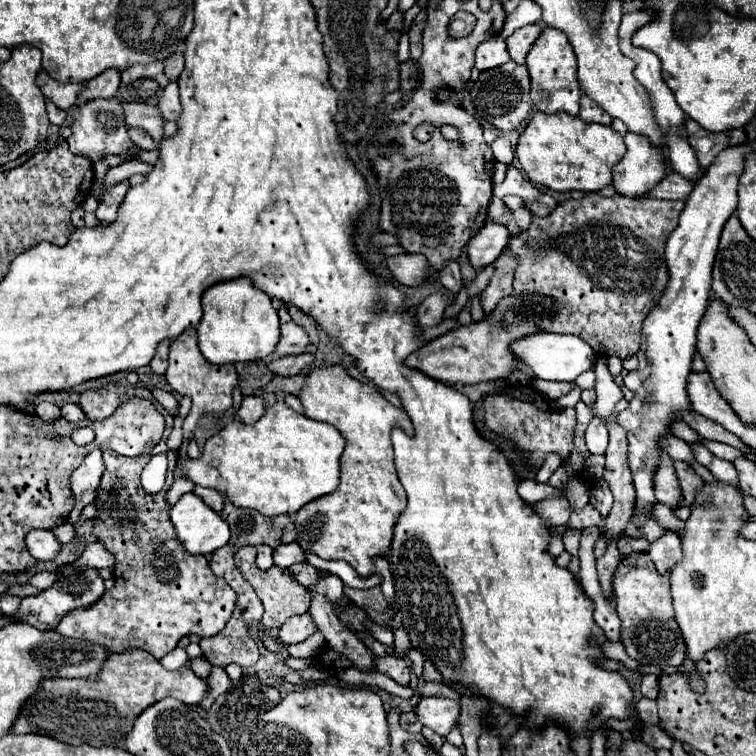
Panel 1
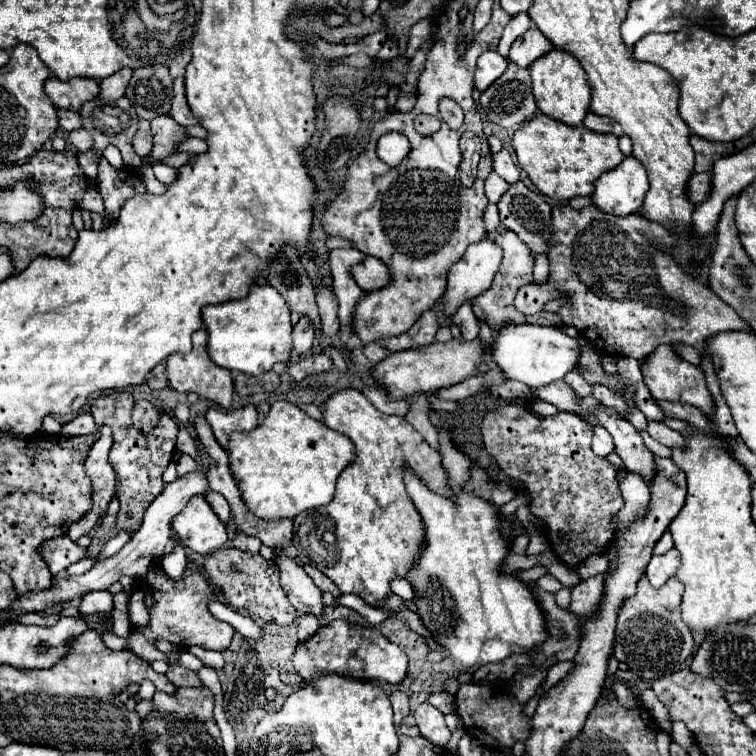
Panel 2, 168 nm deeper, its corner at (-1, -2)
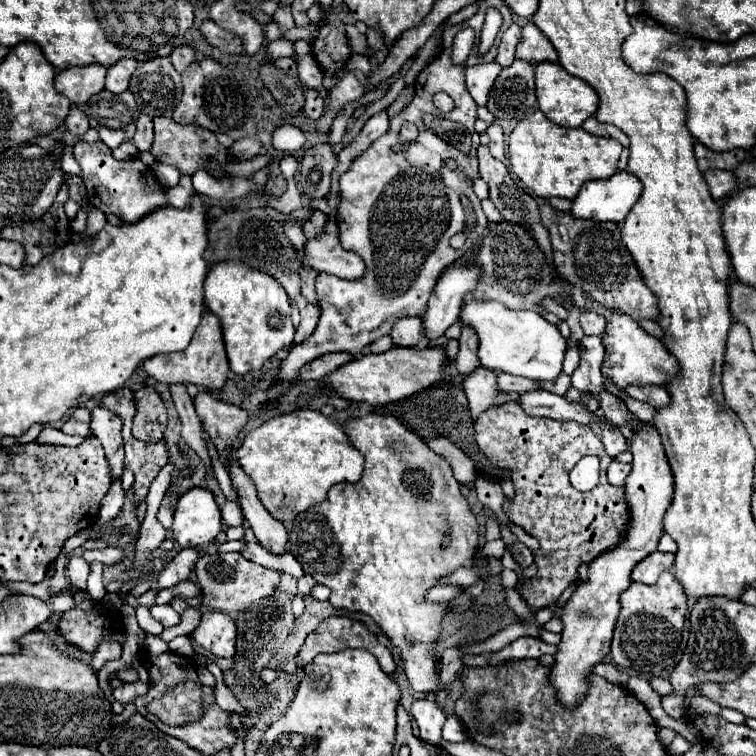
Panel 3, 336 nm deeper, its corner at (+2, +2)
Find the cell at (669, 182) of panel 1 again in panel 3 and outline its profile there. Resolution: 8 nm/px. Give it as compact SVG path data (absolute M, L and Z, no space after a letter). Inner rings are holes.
M721 169L705 171L705 181L715 201L719 201L723 195L729 195L735 189L735 177L731 171L721 171Z

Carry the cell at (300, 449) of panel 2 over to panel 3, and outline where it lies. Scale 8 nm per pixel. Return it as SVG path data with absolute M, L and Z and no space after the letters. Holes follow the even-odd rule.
M295 409L291 413L283 413L261 423L257 429L245 435L235 457L239 467L243 467L243 471L255 483L259 501L279 521L293 521L297 513L321 503L327 497L331 485L341 481L355 483L363 473L363 455L347 441L343 427L339 423L331 423L325 415L313 409Z

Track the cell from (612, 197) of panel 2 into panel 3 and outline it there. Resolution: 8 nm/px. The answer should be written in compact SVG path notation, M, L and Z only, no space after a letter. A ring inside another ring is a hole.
M617 171L609 179L587 181L573 201L571 213L581 219L621 223L637 203L643 183L629 171Z

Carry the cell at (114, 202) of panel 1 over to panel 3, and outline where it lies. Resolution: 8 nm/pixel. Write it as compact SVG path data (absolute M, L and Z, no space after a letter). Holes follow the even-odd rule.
M77 141L73 145L73 153L81 165L81 179L85 183L89 203L101 209L103 213L113 213L121 221L133 223L135 219L141 219L153 209L169 205L169 201L165 199L165 191L155 179L153 171L145 167L139 159L117 161L111 157L111 149L103 141L95 141L95 143Z

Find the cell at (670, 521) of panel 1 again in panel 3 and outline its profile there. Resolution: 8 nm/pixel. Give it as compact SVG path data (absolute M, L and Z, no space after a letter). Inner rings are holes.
M611 461L609 469L607 469L607 479L609 479L611 485L623 485L625 483L625 477L629 475L629 471L631 471L631 465Z

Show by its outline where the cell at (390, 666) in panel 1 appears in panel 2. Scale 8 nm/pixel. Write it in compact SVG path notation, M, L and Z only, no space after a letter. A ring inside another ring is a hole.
M336 619L316 631L310 639L298 643L294 657L292 657L292 667L294 671L310 681L320 675L336 673L336 675L346 675L346 677L356 677L364 681L388 681L388 683L402 683L406 677L406 667L408 659L406 653L390 643L376 627L364 627L364 625L354 625L344 619Z

